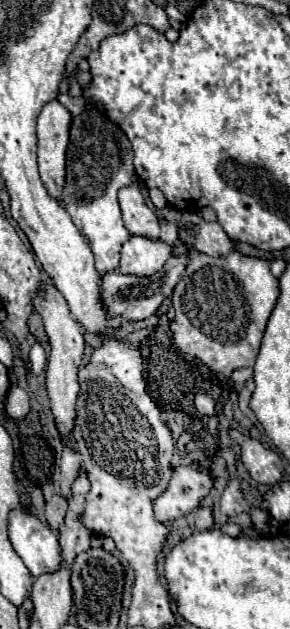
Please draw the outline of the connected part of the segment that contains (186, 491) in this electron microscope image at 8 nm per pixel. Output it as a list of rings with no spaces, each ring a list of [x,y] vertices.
[[[178,466],[166,492],[154,502],[156,520],[170,522],[198,508],[212,488],[210,476],[202,474],[196,466]]]

